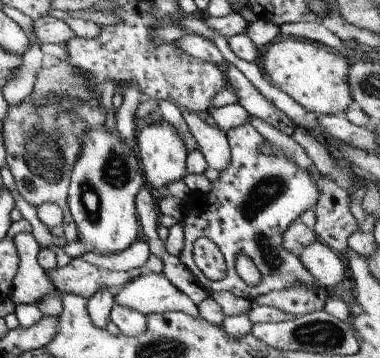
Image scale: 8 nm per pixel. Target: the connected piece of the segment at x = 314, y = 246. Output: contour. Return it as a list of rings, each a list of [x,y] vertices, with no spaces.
[[[317,239],[302,247],[297,257],[314,281],[323,287],[337,286],[343,279],[344,261]]]

